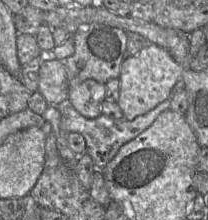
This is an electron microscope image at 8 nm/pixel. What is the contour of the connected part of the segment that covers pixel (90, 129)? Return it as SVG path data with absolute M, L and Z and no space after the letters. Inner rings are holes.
M167 99L154 109L136 117L132 121L127 121L124 118L119 120L112 119L103 114L96 118L89 119L76 111L68 102L66 104L51 106L55 106L61 114L61 130L65 130L67 133L80 133L86 142L86 152L92 158L95 167L99 170L103 170L103 168L114 158L121 146L145 131L162 112L170 108L170 105L171 101Z

